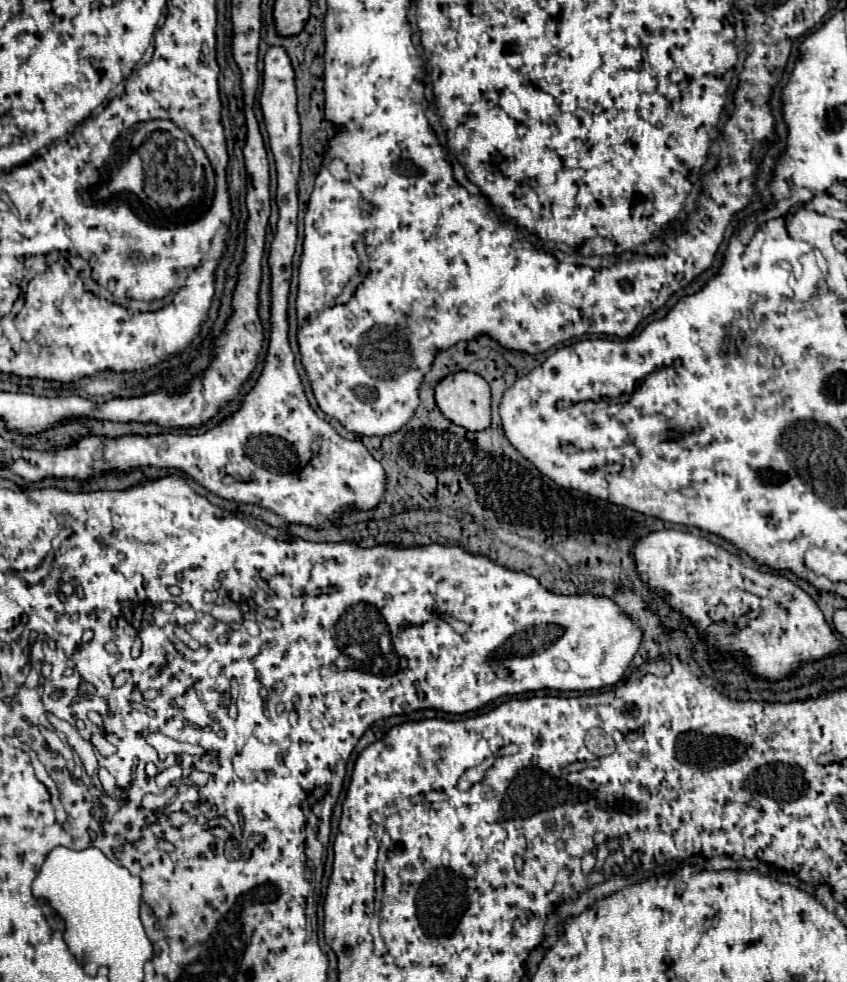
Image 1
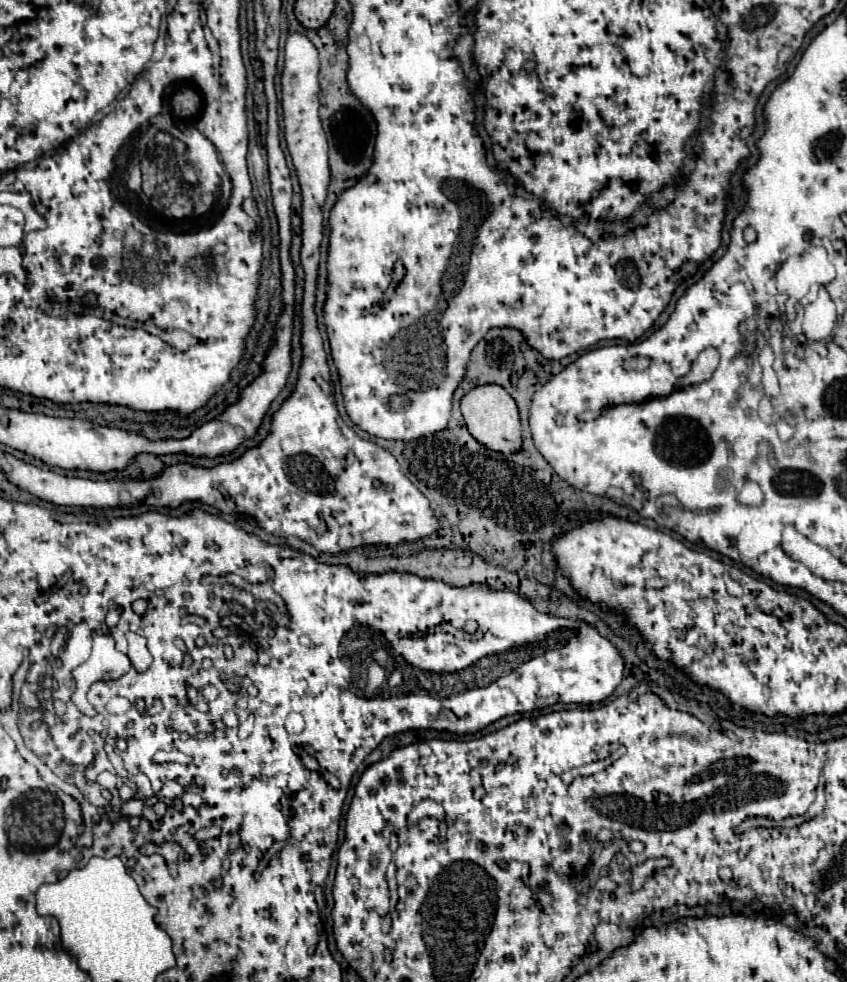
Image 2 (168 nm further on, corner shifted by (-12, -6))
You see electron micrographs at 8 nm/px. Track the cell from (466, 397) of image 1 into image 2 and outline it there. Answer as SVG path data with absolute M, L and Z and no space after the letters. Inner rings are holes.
M497 384L475 386L461 398L461 414L471 436L495 452L515 452L521 448L521 424L515 400Z

